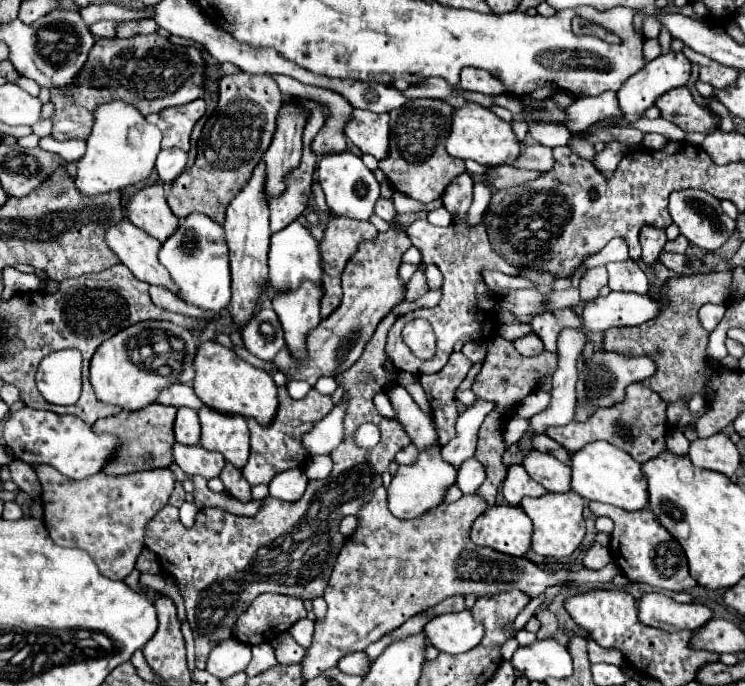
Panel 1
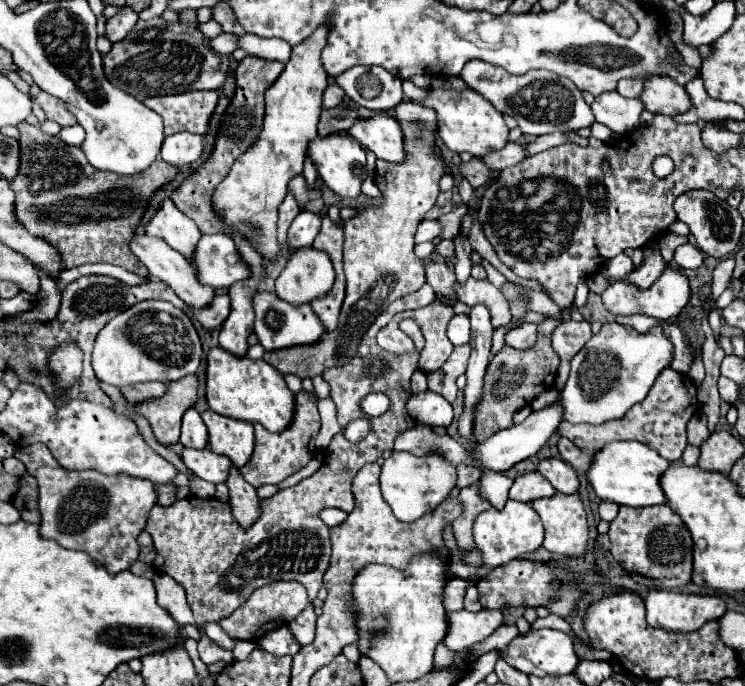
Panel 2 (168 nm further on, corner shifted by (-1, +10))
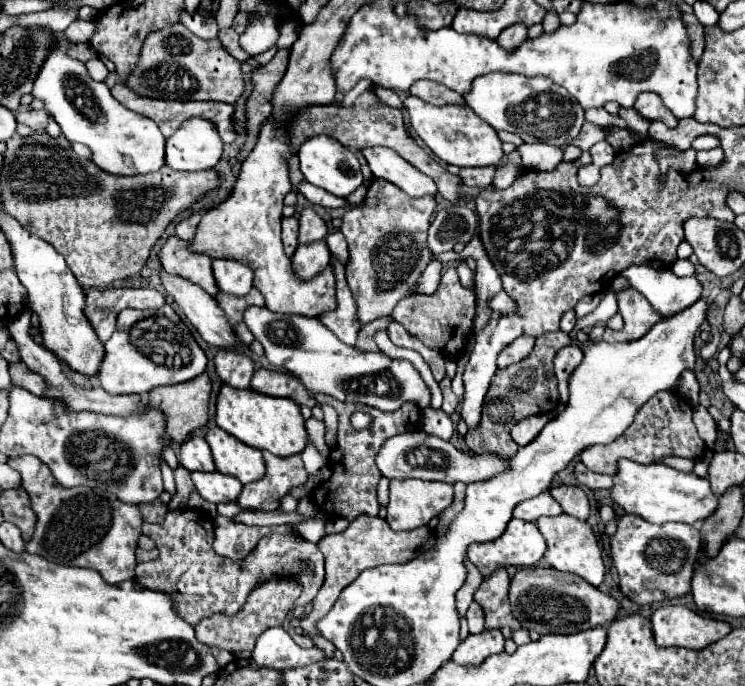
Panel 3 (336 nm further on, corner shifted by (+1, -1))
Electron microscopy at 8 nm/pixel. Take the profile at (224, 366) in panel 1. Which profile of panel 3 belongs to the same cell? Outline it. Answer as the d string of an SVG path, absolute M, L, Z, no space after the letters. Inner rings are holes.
M222 383L216 399L216 425L240 439L242 443L262 451L270 451L278 457L302 453L306 447L306 427L298 403L294 403L292 399L258 395L258 391L250 391L250 387L238 391L236 387Z

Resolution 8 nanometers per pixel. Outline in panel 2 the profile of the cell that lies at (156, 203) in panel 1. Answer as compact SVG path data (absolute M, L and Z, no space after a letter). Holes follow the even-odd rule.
M170 198L164 200L162 208L156 212L152 222L146 226L146 234L164 240L168 246L176 248L180 254L184 254L188 260L192 260L196 244L202 236L194 220L188 220Z

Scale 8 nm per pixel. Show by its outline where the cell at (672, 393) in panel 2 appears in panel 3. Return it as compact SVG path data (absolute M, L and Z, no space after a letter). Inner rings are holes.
M660 391L650 399L642 411L638 411L634 423L610 445L594 445L586 447L586 451L580 453L580 461L594 473L616 473L616 461L626 457L638 463L656 463L664 457L688 457L696 459L704 451L704 441L696 433L696 425L692 421L692 405L688 399L682 399L682 395L674 391Z

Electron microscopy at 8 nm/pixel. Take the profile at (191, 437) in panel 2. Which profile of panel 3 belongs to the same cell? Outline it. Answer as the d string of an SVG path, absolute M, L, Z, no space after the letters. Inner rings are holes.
M190 435L180 447L180 465L188 471L214 471L210 447L204 437Z

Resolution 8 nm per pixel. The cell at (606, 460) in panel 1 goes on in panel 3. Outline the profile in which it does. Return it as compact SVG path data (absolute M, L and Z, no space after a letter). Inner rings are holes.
M628 459L618 461L616 483L610 489L610 497L618 509L630 515L638 515L648 523L696 523L714 513L718 497L710 491L710 483L694 473L682 473L662 463L642 465Z

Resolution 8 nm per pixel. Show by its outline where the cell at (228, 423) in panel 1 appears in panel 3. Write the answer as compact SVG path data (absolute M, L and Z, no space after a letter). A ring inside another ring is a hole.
M210 427L206 441L212 449L218 471L234 475L240 483L250 483L264 475L262 451L240 443L234 435L222 431L220 427Z

